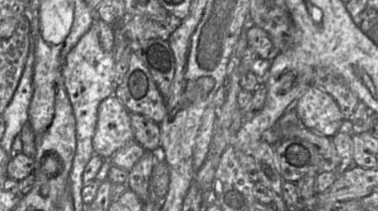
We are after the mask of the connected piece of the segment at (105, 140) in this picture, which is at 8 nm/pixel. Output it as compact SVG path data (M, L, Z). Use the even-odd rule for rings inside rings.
M113 94L98 107L98 119L92 139L94 154L109 159L118 149L134 141L131 113Z

